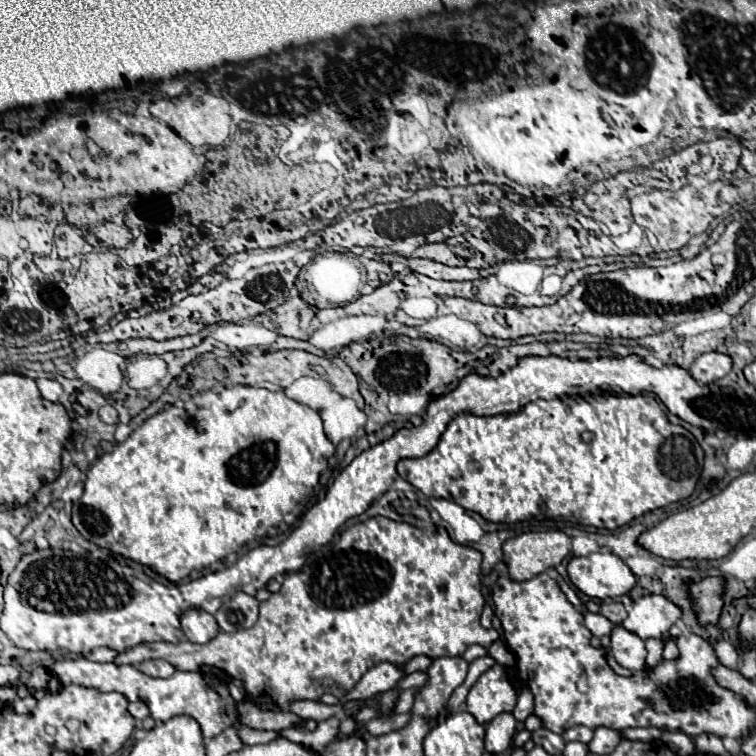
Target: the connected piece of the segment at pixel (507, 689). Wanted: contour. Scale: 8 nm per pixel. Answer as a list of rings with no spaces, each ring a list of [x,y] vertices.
[[[493,664],[485,674],[481,674],[467,694],[467,710],[479,724],[491,722],[501,712],[513,712],[515,704],[517,694],[501,664]]]

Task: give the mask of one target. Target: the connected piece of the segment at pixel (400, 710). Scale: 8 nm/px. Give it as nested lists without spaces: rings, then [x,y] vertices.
[[[409,688],[409,690],[401,690],[401,696],[397,700],[397,706],[395,706],[395,714],[405,714],[413,708],[413,698],[417,696],[417,690],[419,688]]]

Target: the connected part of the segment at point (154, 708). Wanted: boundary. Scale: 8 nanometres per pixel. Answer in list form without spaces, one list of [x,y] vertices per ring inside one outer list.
[[[77,658],[77,660],[59,660],[51,668],[53,676],[61,684],[77,684],[85,688],[95,688],[99,692],[119,692],[123,694],[129,702],[135,702],[137,698],[143,700],[145,704],[149,702],[151,716],[159,722],[167,722],[173,716],[185,714],[191,716],[199,722],[201,734],[205,740],[217,736],[229,726],[237,724],[237,704],[229,696],[227,686],[221,686],[219,692],[209,688],[205,682],[205,676],[201,672],[175,672],[173,676],[161,680],[161,678],[151,678],[143,672],[139,672],[135,666],[119,666],[119,664],[99,664],[91,662],[87,658]]]

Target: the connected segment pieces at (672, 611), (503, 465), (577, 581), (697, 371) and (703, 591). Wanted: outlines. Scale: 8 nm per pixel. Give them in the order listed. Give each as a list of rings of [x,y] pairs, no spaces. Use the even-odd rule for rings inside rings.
[[[649,594],[635,602],[625,620],[625,628],[639,638],[661,638],[681,618],[681,608],[663,594]]]
[[[587,394],[587,396],[567,398],[567,400],[561,400],[561,398],[535,400],[535,402],[527,404],[523,410],[519,410],[517,414],[497,414],[497,416],[485,416],[485,418],[479,418],[473,414],[459,414],[447,424],[447,430],[443,432],[439,444],[427,456],[423,456],[419,460],[405,458],[405,460],[399,460],[399,464],[397,464],[399,476],[405,478],[415,490],[423,492],[427,498],[453,500],[459,506],[463,506],[465,510],[481,514],[489,522],[512,524],[529,520],[529,518],[545,516],[545,518],[553,518],[553,520],[571,520],[576,525],[593,526],[597,529],[607,528],[607,530],[621,528],[627,525],[627,522],[631,522],[633,518],[637,518],[649,510],[655,510],[655,508],[667,506],[671,502],[689,498],[691,492],[695,490],[695,482],[701,474],[701,468],[703,468],[703,450],[699,448],[695,438],[683,426],[669,424],[666,412],[663,412],[662,407],[657,404],[657,400],[653,396],[631,396],[628,394],[622,396]]]
[[[589,554],[571,558],[567,566],[571,582],[587,596],[607,600],[627,594],[637,578],[629,566],[615,554]]]
[[[707,352],[703,356],[699,356],[691,368],[689,374],[697,380],[697,382],[715,382],[719,378],[723,378],[725,374],[729,374],[731,370],[731,358],[727,354],[719,354],[719,352]]]
[[[705,578],[701,582],[691,582],[691,598],[695,600],[695,608],[699,614],[701,624],[717,624],[721,614],[721,592],[723,580],[721,578]]]

